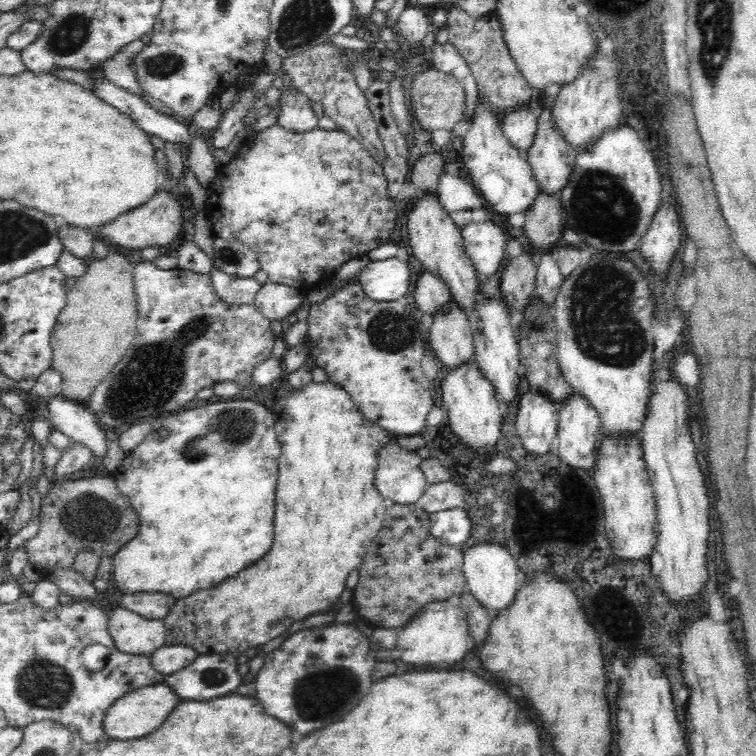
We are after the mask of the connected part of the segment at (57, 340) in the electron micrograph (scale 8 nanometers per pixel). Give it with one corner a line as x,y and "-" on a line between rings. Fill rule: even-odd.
106,248
105,256
86,259
86,270
67,288
62,308
50,336
51,367
62,377
61,396
72,401
88,398
117,366
137,333
137,299
134,267
127,252

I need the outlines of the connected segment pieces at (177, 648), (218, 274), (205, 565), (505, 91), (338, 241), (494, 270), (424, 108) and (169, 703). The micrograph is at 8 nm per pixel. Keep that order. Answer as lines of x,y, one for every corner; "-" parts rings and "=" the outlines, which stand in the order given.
164,644
151,654
151,661
154,670
170,675
192,664
198,655
194,648
186,645
=
214,268
209,275
218,296
228,304
252,303
261,286
252,276
238,278
=
225,400
216,401
206,406
194,409
185,409
170,412
163,418
162,425
168,428
170,435
163,441
158,441
155,430
140,443
134,450
125,455
120,465
112,472
118,490
127,497
134,506
140,518
140,532
134,540
130,540
120,552
113,556
114,584
122,595
137,594
138,592
166,592
174,598
184,598
194,594
194,590
202,588
216,588
222,580
234,576
236,572
248,568
252,562
262,558
268,548
272,546
272,526
274,526
274,498
276,498
276,480
278,480
278,458
281,455
281,444
276,438
274,430
274,415
269,408
252,400
=
455,4
448,7
445,25
448,28
448,41
463,56
476,79
479,98
491,107
496,116
504,118
518,107
527,106
533,91
510,56
509,48
505,45
504,29
494,11
473,19
=
278,124
254,134
256,135
256,144
252,144
244,156
236,154
229,164
220,165
220,172
217,172
218,184
216,184
216,188
213,187
213,183
206,188
207,199
204,210
210,218
210,223
212,223
214,236
220,236
223,239
237,239
256,251
261,261
261,268
268,272
268,278
272,282
305,292
316,289
320,283
332,280
341,265
351,258
362,257
372,248
390,240
395,230
395,219
397,217
394,203
390,201
387,191
383,166
373,160
373,157
361,146
358,140
338,129
327,131
317,127
308,132
297,133
281,128
=
491,220
470,222
460,229
466,253
478,275
485,279
499,273
506,254
506,233
=
427,66
426,70
415,76
411,90
414,119
420,127
434,134
442,129
452,132
466,118
466,94
463,85
455,76
440,72
=
166,682
148,686
148,688
137,688
121,696
106,710
102,722
104,734
110,738
116,738
116,740
130,740
130,738
138,740
138,738
154,732
156,728
160,728
162,722
166,720
166,716
178,706
178,702
180,702
178,696

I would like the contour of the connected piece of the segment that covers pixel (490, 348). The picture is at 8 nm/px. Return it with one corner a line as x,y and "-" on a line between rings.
484,297
477,299
469,314
469,327
474,341
474,359
483,375
492,383
495,396
504,402
512,402
518,396
521,375
519,354
516,354
516,335
510,326
510,309
502,298

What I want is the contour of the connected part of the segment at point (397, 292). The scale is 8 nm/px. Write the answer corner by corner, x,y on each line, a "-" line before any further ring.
398,256
370,262
358,274
365,294
376,303
399,300
410,286
410,266

